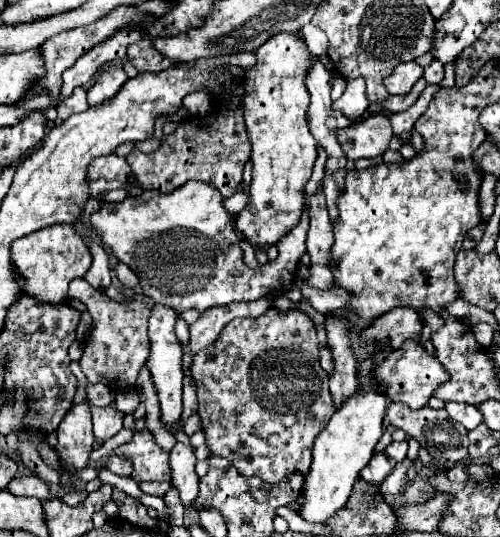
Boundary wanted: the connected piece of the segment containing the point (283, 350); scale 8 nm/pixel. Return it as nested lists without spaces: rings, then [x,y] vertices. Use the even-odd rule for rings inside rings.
[[[270,306],[258,318],[234,318],[224,326],[210,350],[194,356],[190,370],[198,392],[198,416],[210,454],[228,458],[242,476],[256,476],[264,482],[280,482],[294,474],[294,470],[306,474],[314,438],[326,428],[336,408],[330,398],[328,376],[320,366],[314,322],[302,310],[290,308],[288,312],[280,312]]]

